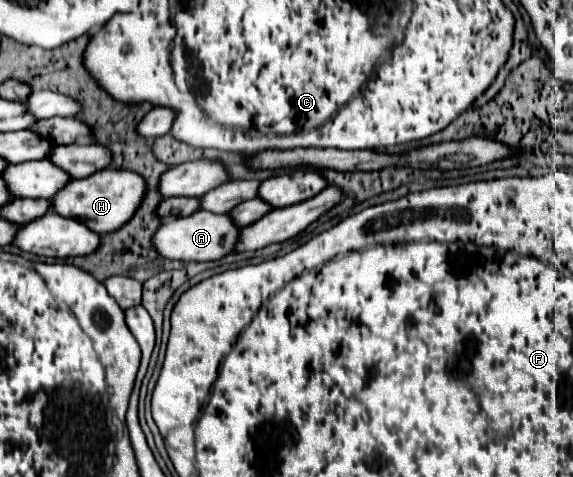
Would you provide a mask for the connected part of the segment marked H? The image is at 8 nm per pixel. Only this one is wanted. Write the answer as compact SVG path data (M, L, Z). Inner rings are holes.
M104 169L84 179L72 179L58 193L58 197L52 199L52 211L70 219L84 221L88 229L104 235L126 225L138 211L144 195L146 195L146 181L138 173L124 169Z

